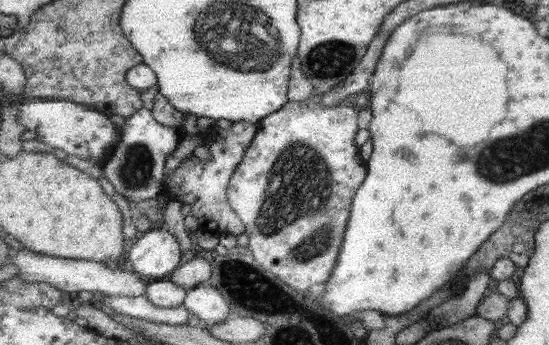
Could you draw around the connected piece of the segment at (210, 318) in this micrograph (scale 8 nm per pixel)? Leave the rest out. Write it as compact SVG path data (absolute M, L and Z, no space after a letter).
M202 284L187 292L187 297L184 300L183 306L190 311L191 314L197 316L201 324L205 327L211 327L214 324L224 322L224 318L226 318L228 312L230 312L228 302L222 298L222 294L220 294L216 288L212 288L212 286L204 286Z

